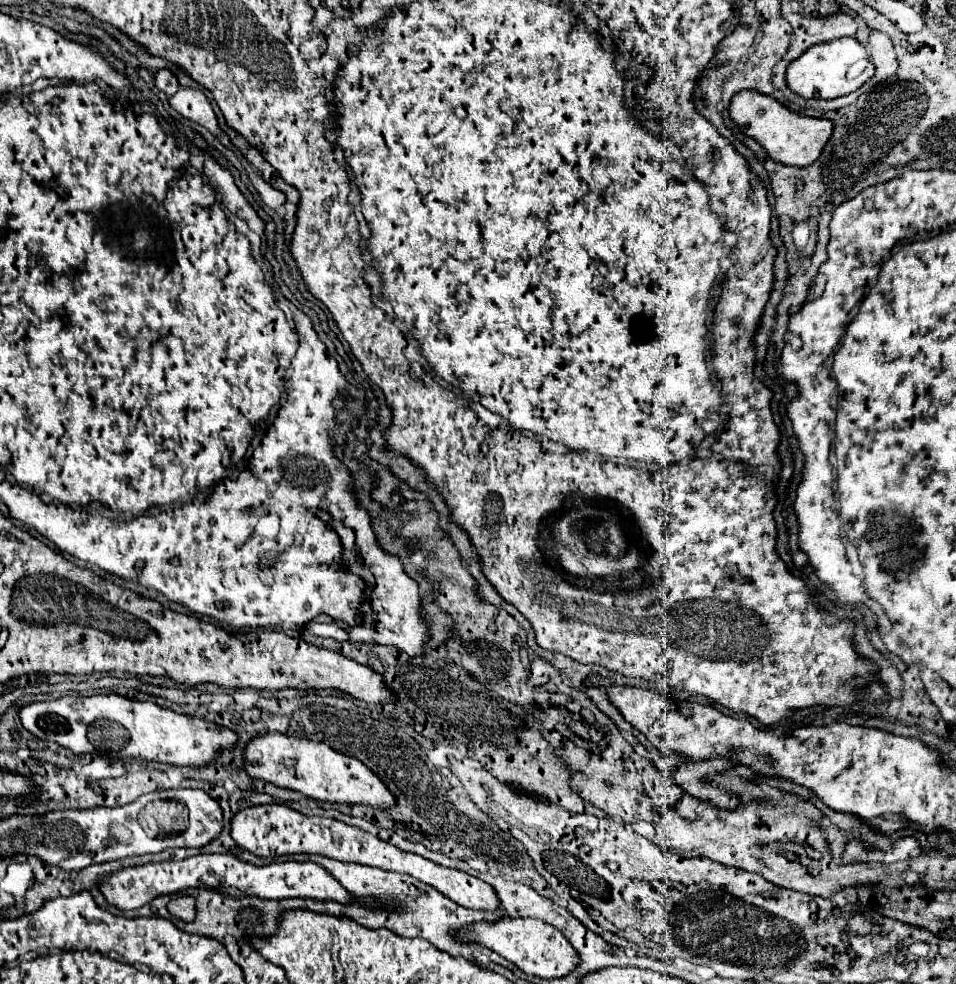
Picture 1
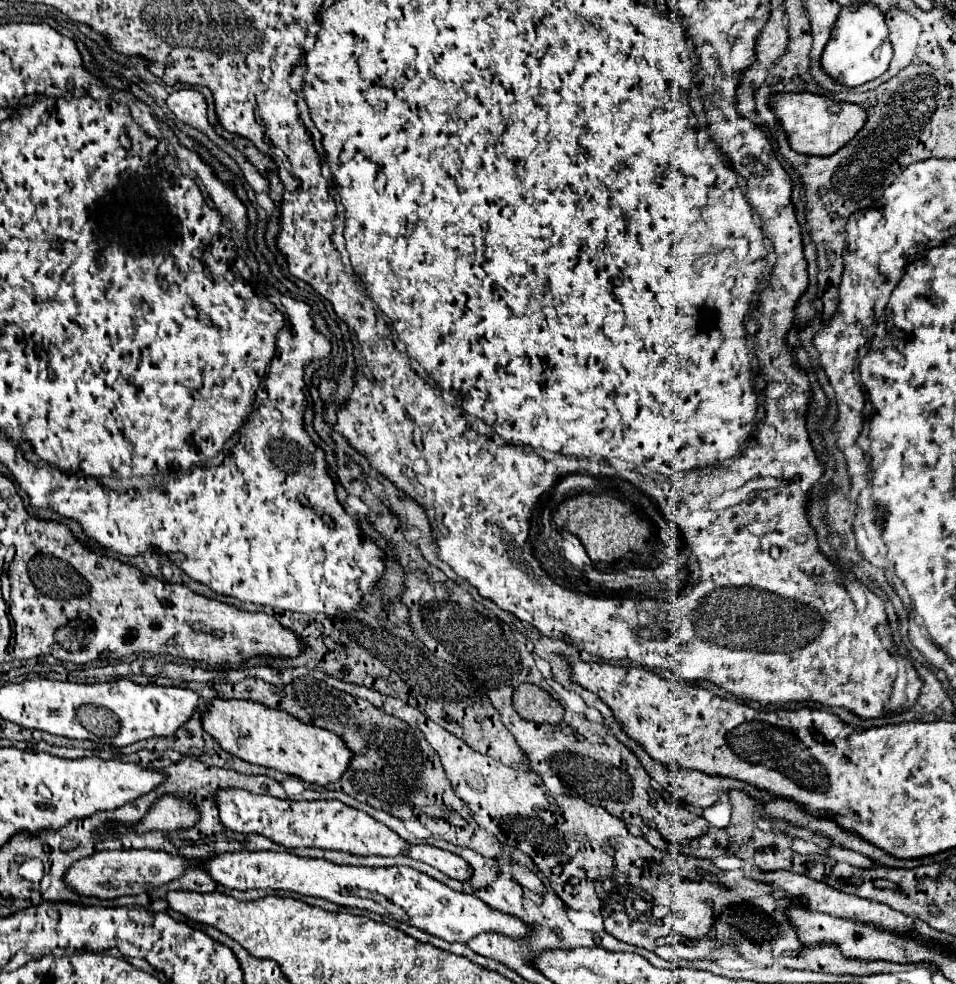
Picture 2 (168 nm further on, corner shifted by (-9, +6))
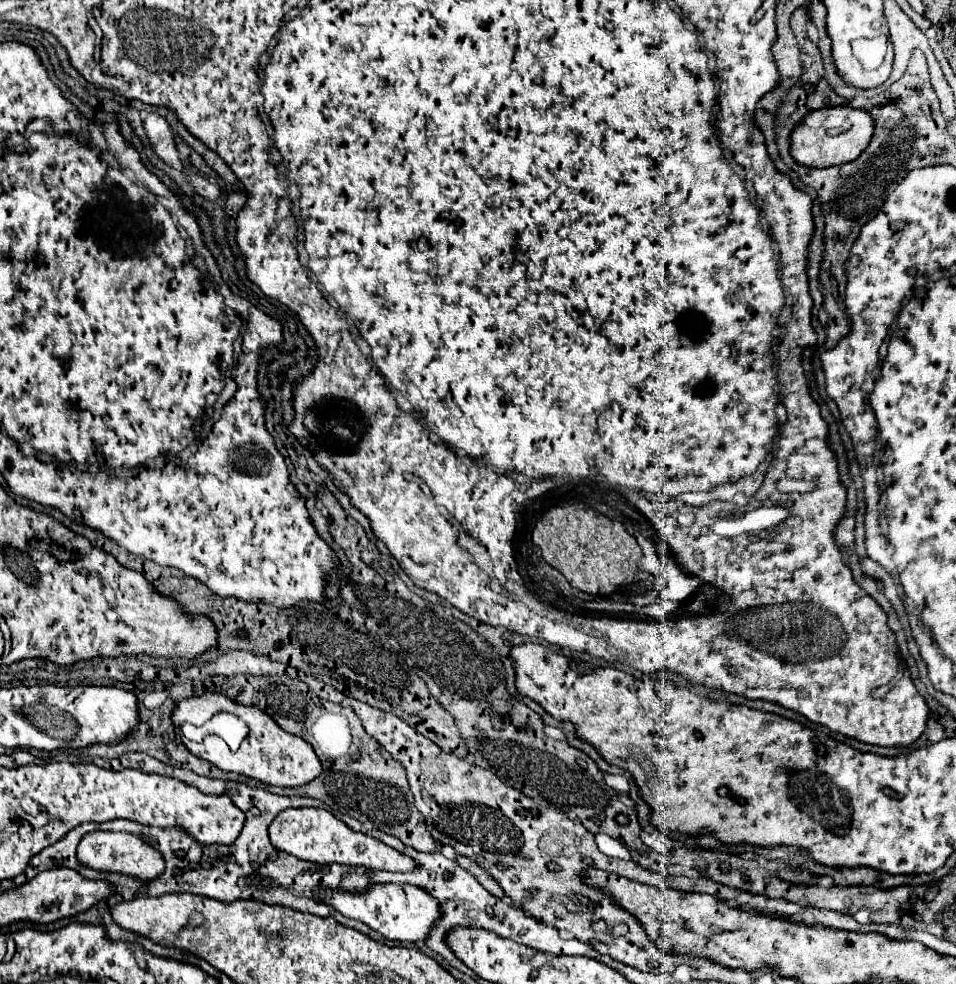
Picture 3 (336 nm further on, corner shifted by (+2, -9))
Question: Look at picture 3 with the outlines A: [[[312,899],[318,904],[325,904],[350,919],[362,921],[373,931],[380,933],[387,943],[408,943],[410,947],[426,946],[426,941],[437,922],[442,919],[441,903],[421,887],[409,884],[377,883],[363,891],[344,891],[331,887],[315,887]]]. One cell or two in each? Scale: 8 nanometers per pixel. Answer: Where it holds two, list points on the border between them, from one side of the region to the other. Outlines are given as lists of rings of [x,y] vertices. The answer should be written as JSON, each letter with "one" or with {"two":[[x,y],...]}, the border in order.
{"A":"one"}

